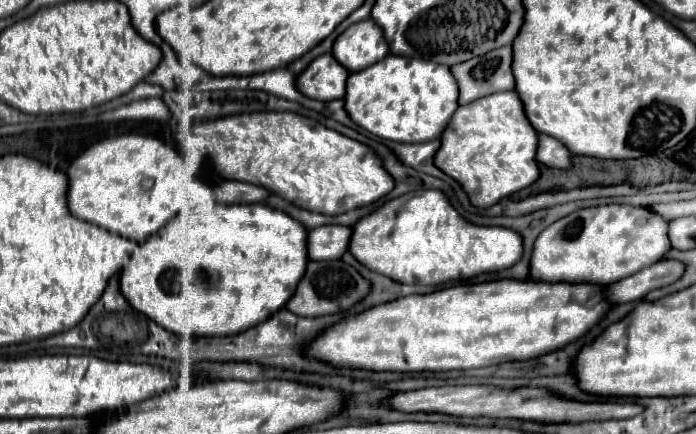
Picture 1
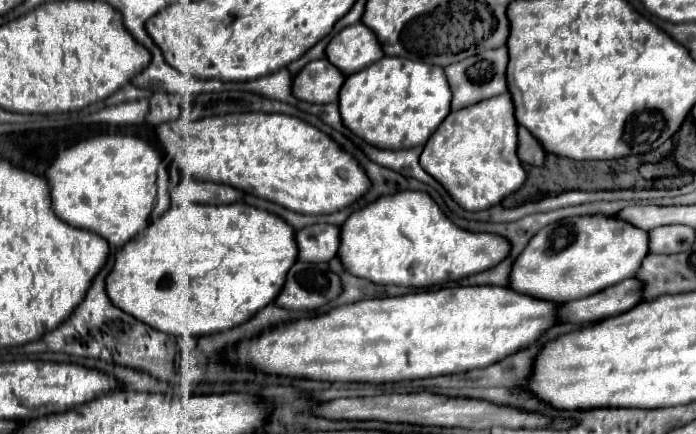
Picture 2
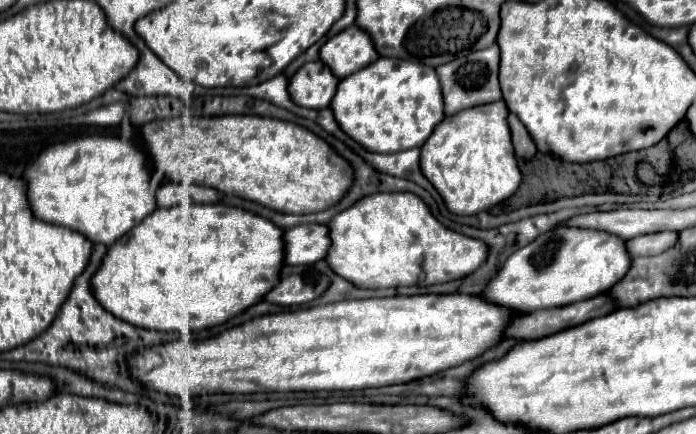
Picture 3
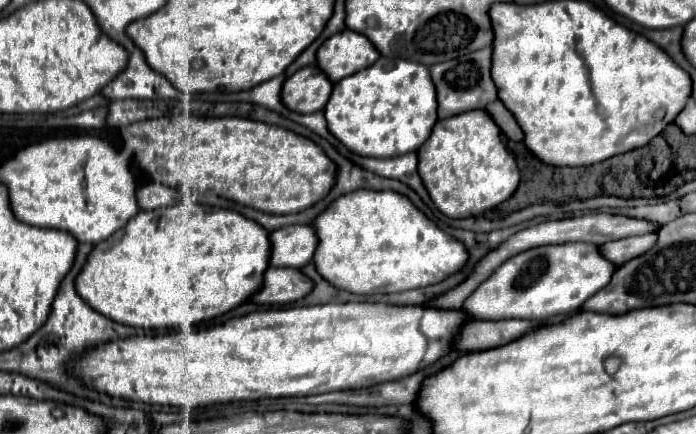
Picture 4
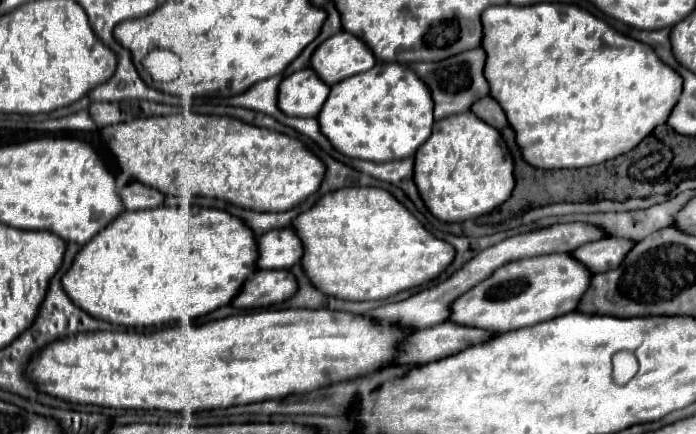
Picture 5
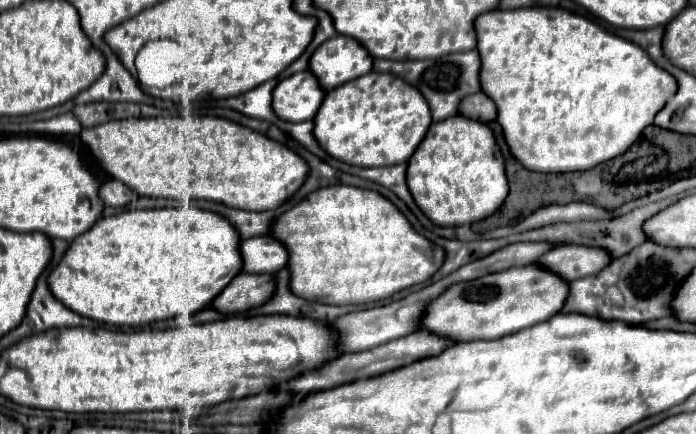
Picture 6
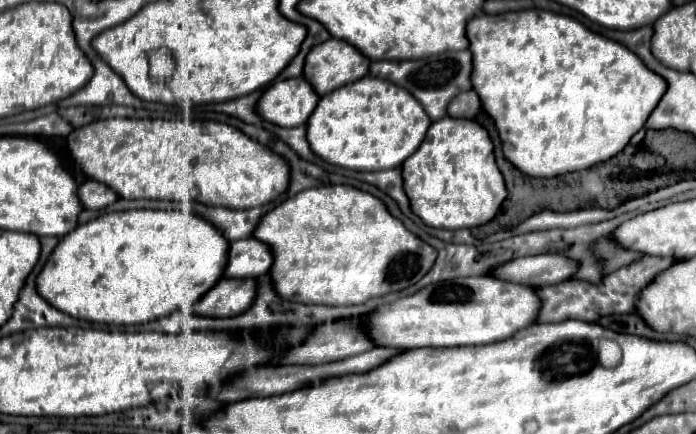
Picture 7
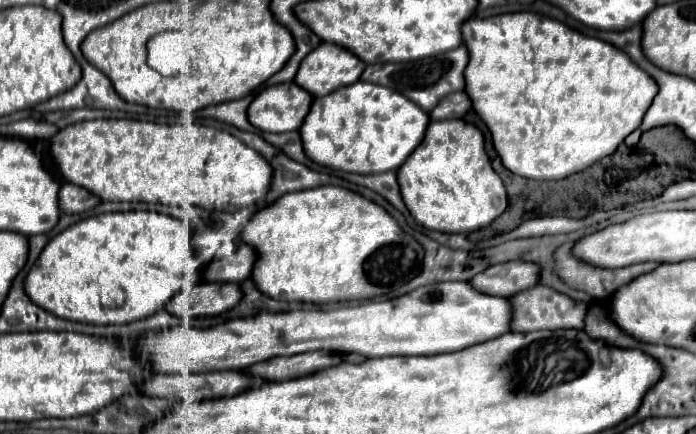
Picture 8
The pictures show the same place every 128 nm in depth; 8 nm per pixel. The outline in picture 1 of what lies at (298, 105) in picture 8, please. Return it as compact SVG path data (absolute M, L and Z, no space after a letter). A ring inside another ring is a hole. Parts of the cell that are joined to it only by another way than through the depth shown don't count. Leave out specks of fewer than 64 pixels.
M332 54L318 56L298 78L296 86L298 90L312 98L312 100L338 100L346 94L346 78L348 70L342 68Z

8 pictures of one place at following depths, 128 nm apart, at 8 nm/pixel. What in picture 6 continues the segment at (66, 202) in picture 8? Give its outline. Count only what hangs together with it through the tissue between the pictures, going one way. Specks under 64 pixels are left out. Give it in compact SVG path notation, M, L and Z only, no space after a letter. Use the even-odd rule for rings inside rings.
M108 180L108 182L100 184L98 196L104 202L104 206L126 206L128 202L138 198L128 186L124 186L118 180Z

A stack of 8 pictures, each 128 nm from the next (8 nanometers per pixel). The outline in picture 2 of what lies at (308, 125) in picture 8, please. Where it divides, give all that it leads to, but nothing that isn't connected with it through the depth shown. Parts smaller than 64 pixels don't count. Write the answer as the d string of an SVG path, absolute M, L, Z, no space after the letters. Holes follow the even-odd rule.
M384 56L346 78L338 108L346 128L376 148L414 148L426 144L450 112L450 88L440 66Z

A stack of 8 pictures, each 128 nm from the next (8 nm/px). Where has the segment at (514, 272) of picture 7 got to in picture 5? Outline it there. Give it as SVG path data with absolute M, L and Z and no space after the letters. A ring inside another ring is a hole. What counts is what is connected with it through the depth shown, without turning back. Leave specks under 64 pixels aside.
M600 238L594 240L592 244L584 244L572 250L572 256L576 256L576 260L584 264L584 268L590 268L592 274L600 274L616 268L632 246L634 246L632 240Z

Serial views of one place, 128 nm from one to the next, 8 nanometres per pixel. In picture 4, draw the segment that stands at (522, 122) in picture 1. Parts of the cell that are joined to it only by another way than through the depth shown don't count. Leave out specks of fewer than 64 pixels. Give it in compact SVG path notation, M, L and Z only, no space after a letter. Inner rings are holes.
M470 110L450 116L448 120L438 120L430 138L418 150L418 172L434 206L448 218L470 218L486 210L492 210L504 200L508 200L520 182L516 160L502 142L500 128L494 124L488 112L482 110Z

